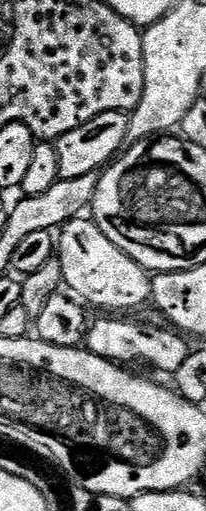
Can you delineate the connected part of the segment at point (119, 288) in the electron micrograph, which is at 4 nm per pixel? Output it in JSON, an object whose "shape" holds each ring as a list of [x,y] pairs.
{"shape":[[[77,218],[63,225],[58,232],[58,259],[62,266],[64,284],[69,293],[75,294],[85,305],[93,304],[96,308],[105,308],[108,314],[128,314],[131,308],[140,308],[152,298],[152,276],[134,258],[130,258],[102,230],[91,218]]]}

